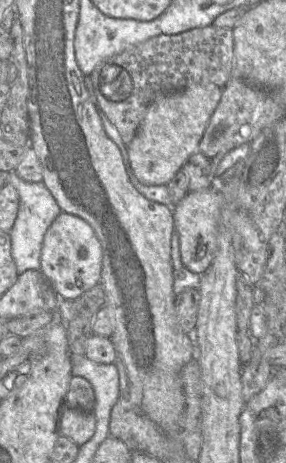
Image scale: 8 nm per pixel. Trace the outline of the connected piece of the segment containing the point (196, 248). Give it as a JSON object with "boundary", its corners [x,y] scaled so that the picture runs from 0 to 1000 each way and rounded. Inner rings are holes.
{"boundary":[[[759,408],[661,415],[605,449],[612,503],[626,512],[640,572],[668,587],[710,594],[741,568],[755,538],[762,486],[783,428]]]}

